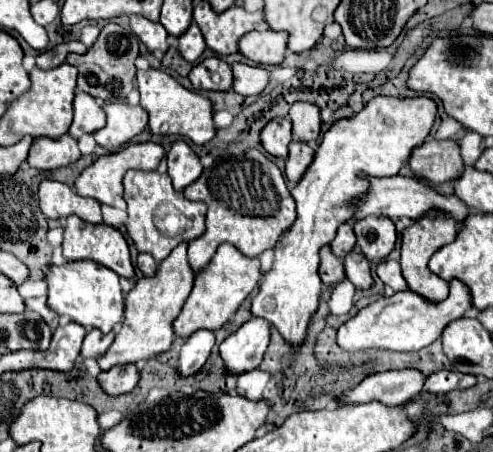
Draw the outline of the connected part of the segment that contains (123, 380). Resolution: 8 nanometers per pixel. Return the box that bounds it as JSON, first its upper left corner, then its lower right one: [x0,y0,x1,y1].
[97,365,139,395]

